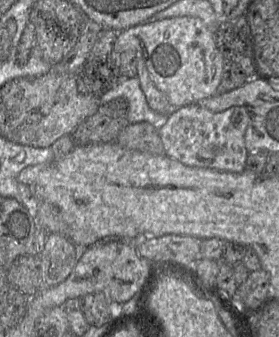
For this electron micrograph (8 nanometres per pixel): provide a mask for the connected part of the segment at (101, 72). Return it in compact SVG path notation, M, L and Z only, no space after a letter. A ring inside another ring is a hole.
M89 58L78 76L78 89L101 98L112 89L122 77L110 58Z

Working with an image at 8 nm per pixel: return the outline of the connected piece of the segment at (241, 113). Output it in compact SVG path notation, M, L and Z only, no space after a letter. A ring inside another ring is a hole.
M194 103L173 109L159 133L165 155L186 166L242 172L249 154L244 142L248 124L249 113L245 107L235 106L216 113Z

